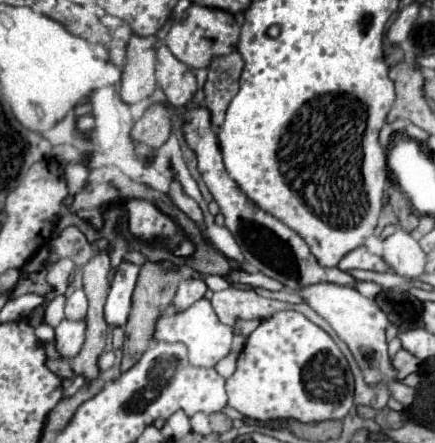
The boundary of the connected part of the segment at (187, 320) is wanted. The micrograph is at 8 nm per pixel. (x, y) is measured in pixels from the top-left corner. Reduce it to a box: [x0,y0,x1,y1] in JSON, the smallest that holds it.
[155,299,233,367]

